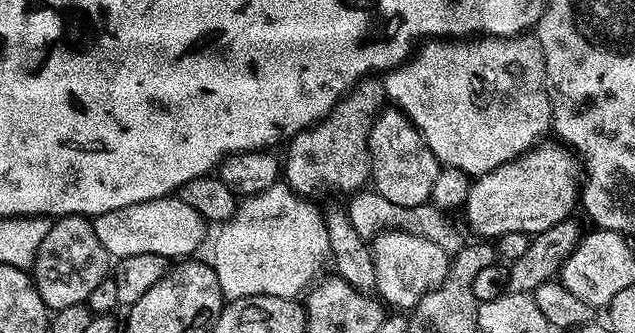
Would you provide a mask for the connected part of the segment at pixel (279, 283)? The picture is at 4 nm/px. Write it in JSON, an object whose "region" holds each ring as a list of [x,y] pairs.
{"region":[[[279,180],[263,192],[248,195],[238,205],[233,217],[218,229],[221,231],[213,242],[211,257],[215,276],[219,276],[219,288],[226,299],[247,296],[297,298],[322,273],[321,265],[324,262],[326,265],[330,257],[325,217],[320,209],[316,210],[309,202],[312,201],[308,197],[295,193],[288,184]]]}

